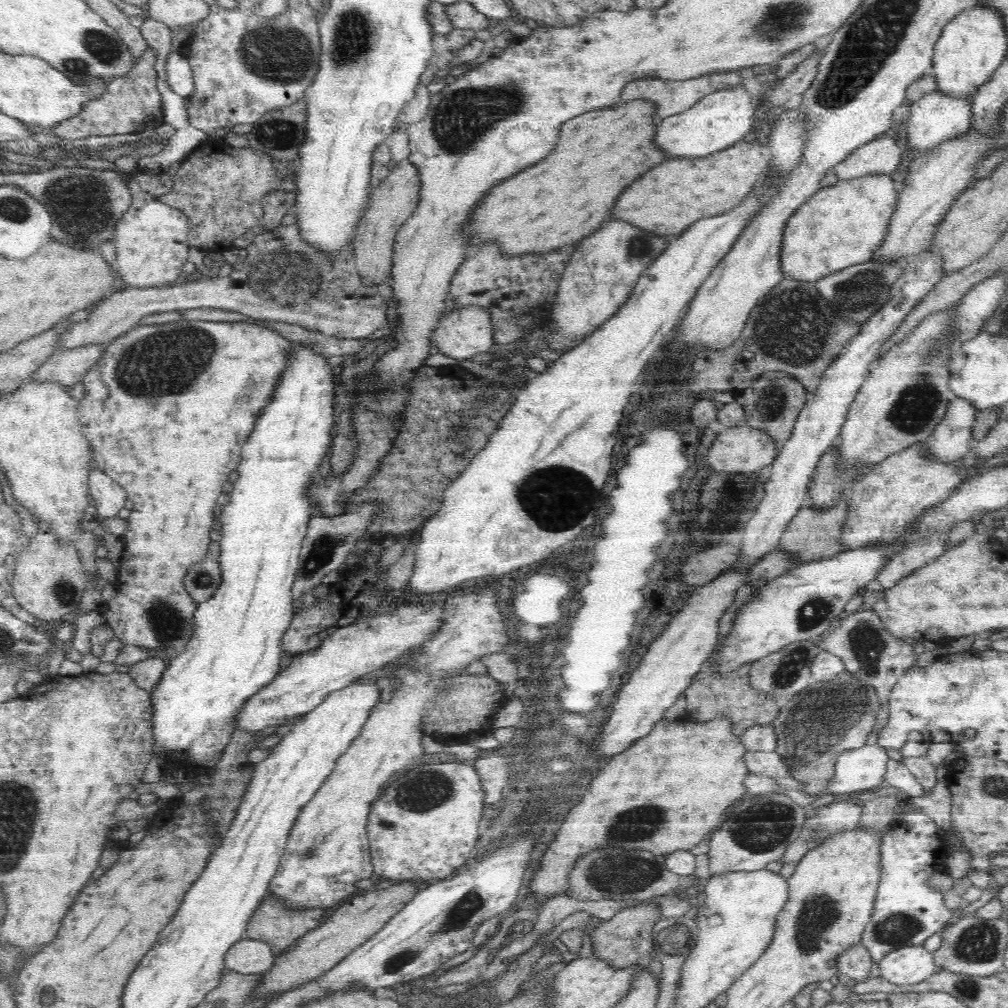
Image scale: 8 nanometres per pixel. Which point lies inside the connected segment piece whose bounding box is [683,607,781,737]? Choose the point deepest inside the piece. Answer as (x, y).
(713, 694)

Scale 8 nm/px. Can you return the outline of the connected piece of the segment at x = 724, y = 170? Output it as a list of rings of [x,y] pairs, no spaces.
[[[738,141],[726,150],[712,152],[704,158],[670,158],[656,170],[648,172],[640,182],[630,184],[618,198],[612,218],[626,220],[640,228],[654,228],[662,222],[670,232],[658,236],[680,236],[698,218],[722,214],[738,206],[753,191],[769,168],[759,142]]]

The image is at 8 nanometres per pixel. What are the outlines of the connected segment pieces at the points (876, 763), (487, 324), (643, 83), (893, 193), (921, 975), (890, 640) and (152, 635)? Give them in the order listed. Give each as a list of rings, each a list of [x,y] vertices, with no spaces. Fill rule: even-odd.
[[[873,740],[860,748],[842,752],[825,788],[826,794],[861,794],[880,788],[885,785],[886,764],[890,759],[886,749]]]
[[[479,306],[454,308],[434,330],[433,351],[456,358],[470,359],[487,352],[493,341],[490,313]]]
[[[726,70],[726,72],[712,72],[690,80],[660,80],[659,78],[658,80],[656,78],[652,78],[652,80],[638,80],[634,84],[628,84],[622,90],[622,102],[628,102],[628,100],[650,100],[658,107],[655,118],[659,121],[693,108],[701,98],[716,92],[716,90],[738,88],[742,84],[742,80],[739,71],[730,70]]]
[[[868,174],[862,178],[838,180],[834,186],[820,189],[797,208],[786,223],[780,254],[781,271],[783,274],[788,274],[788,278],[814,282],[826,278],[832,272],[872,261],[888,232],[888,224],[894,210],[897,209],[897,202],[898,189],[890,179],[890,175],[886,174]]]
[[[904,946],[884,956],[880,963],[880,975],[896,986],[918,984],[933,976],[937,970],[932,953],[924,946]]]
[[[869,607],[849,614],[845,619],[838,621],[834,628],[825,634],[825,639],[819,643],[821,650],[827,650],[844,661],[845,670],[852,673],[868,685],[875,688],[880,701],[880,710],[877,710],[874,725],[874,736],[886,725],[889,719],[890,705],[888,698],[892,688],[899,678],[912,666],[916,665],[919,647],[913,647],[903,640],[898,640],[890,634],[882,624],[880,617]]]
[[[182,318],[158,325],[136,325],[128,332],[117,336],[108,342],[102,358],[84,376],[84,396],[77,406],[77,421],[82,429],[82,435],[88,439],[92,446],[92,463],[95,468],[110,476],[114,483],[120,485],[127,493],[127,498],[134,502],[134,509],[127,519],[128,526],[124,529],[123,537],[125,546],[120,558],[117,581],[114,590],[117,594],[114,598],[105,602],[100,608],[104,614],[106,624],[114,631],[122,644],[134,644],[147,648],[150,656],[158,657],[170,662],[177,654],[180,654],[190,640],[194,632],[193,614],[198,606],[184,587],[184,577],[191,564],[206,559],[208,546],[210,546],[209,532],[214,524],[214,508],[218,505],[216,500],[224,493],[222,487],[229,482],[228,475],[231,471],[237,471],[242,462],[242,444],[250,436],[256,419],[262,409],[271,401],[273,390],[279,381],[279,376],[285,368],[288,368],[289,358],[293,353],[294,343],[282,335],[253,322],[210,322],[208,320],[196,320]]]

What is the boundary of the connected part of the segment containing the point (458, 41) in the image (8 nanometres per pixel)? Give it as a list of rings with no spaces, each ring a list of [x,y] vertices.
[[[455,28],[450,35],[434,33],[432,58],[428,62],[428,68],[422,74],[420,82],[424,84],[432,82],[434,74],[438,70],[446,70],[452,64],[452,60],[456,58],[456,54],[474,38],[475,32],[469,29]]]

